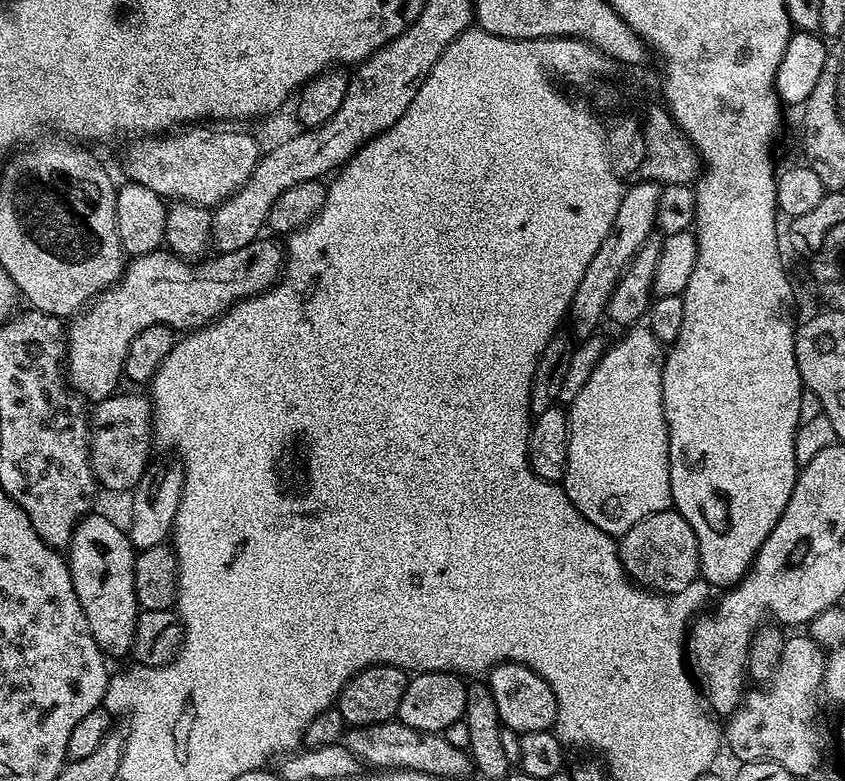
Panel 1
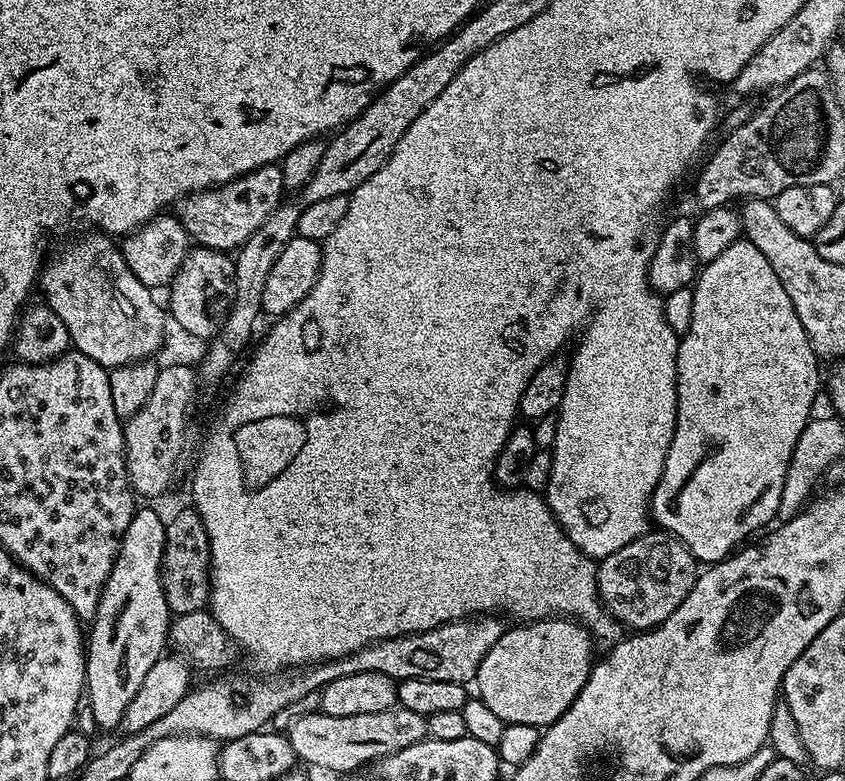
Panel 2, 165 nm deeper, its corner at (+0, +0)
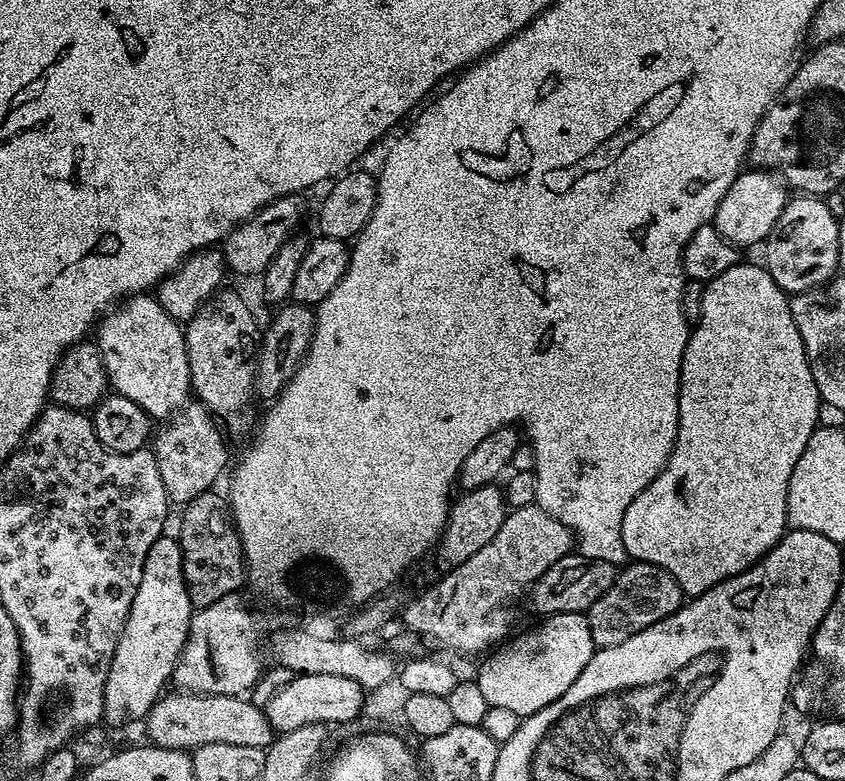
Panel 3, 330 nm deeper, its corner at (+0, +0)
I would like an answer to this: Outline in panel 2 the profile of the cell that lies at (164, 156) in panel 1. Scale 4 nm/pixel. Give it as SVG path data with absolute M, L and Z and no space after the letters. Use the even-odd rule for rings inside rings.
M279 163L267 164L258 170L248 172L244 176L240 176L236 180L231 180L228 184L221 184L219 188L203 188L200 192L191 192L189 196L184 196L175 205L174 214L182 222L182 226L188 231L189 241L195 242L202 248L213 248L219 252L226 252L229 254L235 253L246 242L246 238L250 238L250 234L254 234L254 230L258 230L258 226L262 226L262 222L266 222L266 218L270 218L270 214L274 214L274 210L282 203L286 196L286 189L282 182L282 170Z

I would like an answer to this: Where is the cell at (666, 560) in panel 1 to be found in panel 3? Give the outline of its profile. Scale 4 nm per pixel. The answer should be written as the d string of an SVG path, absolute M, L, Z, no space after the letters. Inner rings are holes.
M625 563L617 571L616 581L610 586L610 590L606 590L606 594L602 594L602 598L598 598L598 602L588 608L586 615L590 622L590 638L596 643L597 649L618 646L618 642L626 642L626 638L638 634L638 630L646 630L646 626L654 626L654 622L662 622L662 618L674 614L685 600L678 582L666 570L653 564Z

